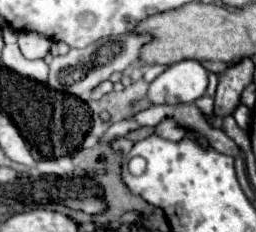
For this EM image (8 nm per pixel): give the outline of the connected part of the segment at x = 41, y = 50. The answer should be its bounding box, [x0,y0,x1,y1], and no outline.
[19,31,51,59]

